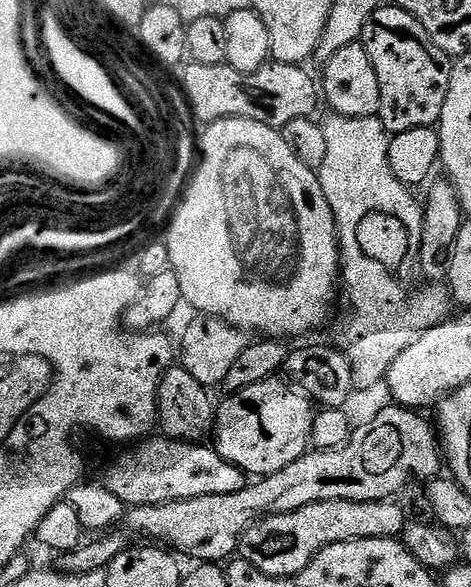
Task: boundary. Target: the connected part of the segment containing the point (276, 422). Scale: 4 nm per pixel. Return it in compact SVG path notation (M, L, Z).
M269 379L262 383L254 383L254 387L246 387L242 391L225 396L223 398L225 401L222 403L219 402L216 411L216 419L214 422L214 438L216 437L214 448L216 452L222 455L222 459L234 463L239 469L243 469L245 474L252 475L252 473L256 473L255 476L257 478L269 477L272 473L277 473L286 467L290 467L290 463L294 463L294 459L298 459L304 453L309 452L312 443L312 419L314 416L313 402L305 397L303 393L293 388L287 380L284 380L285 382L280 380L281 379Z

